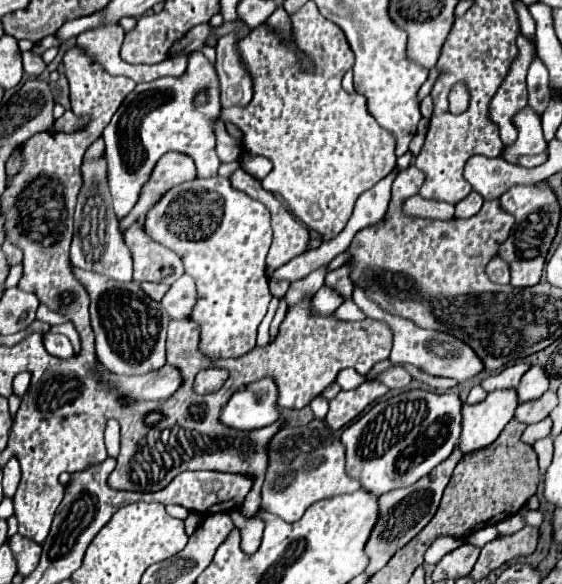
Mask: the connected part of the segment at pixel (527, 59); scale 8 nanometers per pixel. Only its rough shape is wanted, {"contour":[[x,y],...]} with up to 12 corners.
{"contour":[[518,34],[518,58],[490,104],[506,146],[518,138],[514,116],[528,104],[526,72],[536,42]]}

